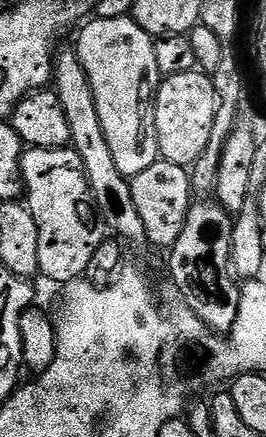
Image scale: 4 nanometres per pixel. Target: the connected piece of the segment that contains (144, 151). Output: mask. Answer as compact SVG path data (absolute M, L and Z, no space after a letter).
M127 16L105 20L92 18L79 32L74 51L90 78L90 90L94 90L94 106L98 106L98 119L102 121L102 130L114 153L114 163L118 165L120 173L129 178L142 174L142 170L150 170L150 166L161 159L156 129L156 90L160 87L162 77L158 70L158 58L154 58L156 40Z

